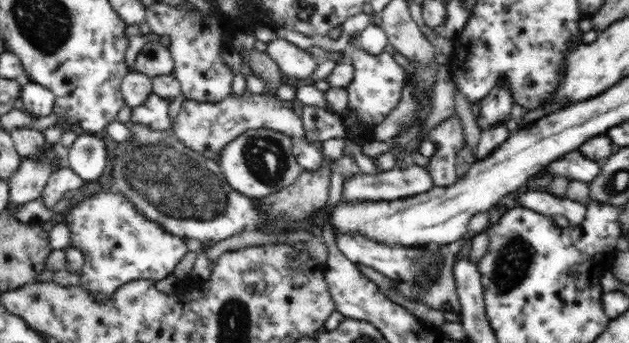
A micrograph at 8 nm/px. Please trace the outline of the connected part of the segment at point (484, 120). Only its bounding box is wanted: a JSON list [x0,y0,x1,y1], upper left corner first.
[477,78,514,131]

